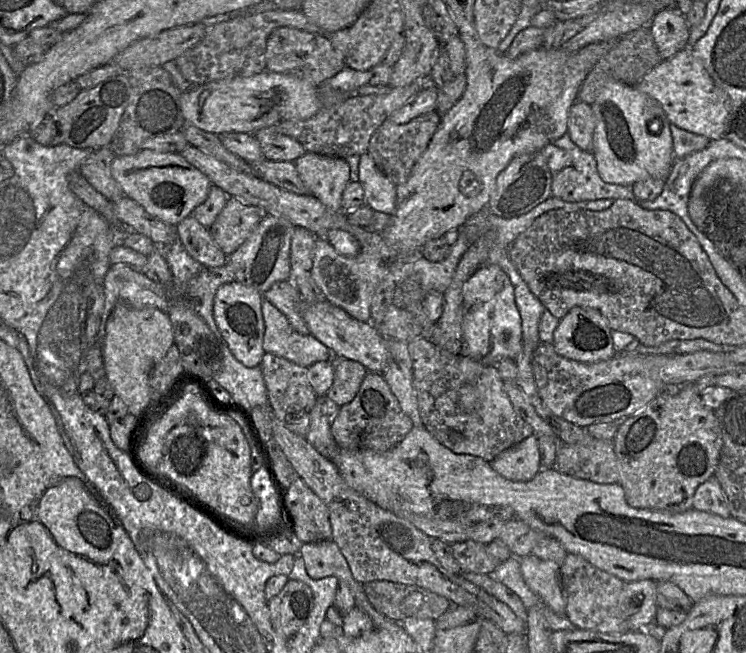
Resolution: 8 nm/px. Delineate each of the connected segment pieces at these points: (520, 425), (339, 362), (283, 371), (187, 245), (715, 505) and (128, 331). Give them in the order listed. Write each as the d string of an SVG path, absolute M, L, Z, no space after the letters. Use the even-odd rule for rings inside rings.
M421 334L417 336L413 341L409 343L409 353L412 360L412 367L413 367L413 377L414 377L414 388L416 391L417 401L418 401L418 408L420 411L420 416L423 422L423 427L444 447L448 448L455 454L468 454L479 457L484 461L491 462L497 457L500 453L504 452L505 450L513 447L514 445L522 442L523 440L527 439L531 435L534 435L532 428L524 421L524 419L517 414L515 409L513 408L509 397L507 396L504 390L504 380L498 373L498 370L495 366L486 365L478 360L475 360L467 355L452 355L444 350L439 349L436 345L432 343L431 340L427 340L422 337ZM465 384L473 385L479 392L479 399L480 399L480 407L475 409L472 412L464 411L458 404L458 397L459 397L459 390Z
M332 351L331 361L334 380L325 396L341 407L354 399L368 370L357 361L335 356Z
M270 353L263 355L259 367L267 390L268 406L274 417L290 431L305 437L310 425L311 411L318 397L308 380L308 368Z
M192 215L183 219L175 228L186 251L202 265L215 268L228 262L228 256L215 243L209 229Z
M711 476L697 487L693 497L693 508L723 518L730 517L726 497L715 476Z
M119 301L108 319L103 345L105 377L114 395L127 406L135 419L143 419L150 401L149 374L174 344L173 326L169 314L157 308L136 309Z

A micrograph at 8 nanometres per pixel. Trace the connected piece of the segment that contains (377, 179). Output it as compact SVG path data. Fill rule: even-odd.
M368 152L359 156L359 182L364 189L366 205L375 212L388 215L395 212L397 185L381 172Z

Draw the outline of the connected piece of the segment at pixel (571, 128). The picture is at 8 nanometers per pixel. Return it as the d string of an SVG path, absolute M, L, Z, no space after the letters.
M576 101L569 109L567 132L582 150L592 152L595 117L590 104Z

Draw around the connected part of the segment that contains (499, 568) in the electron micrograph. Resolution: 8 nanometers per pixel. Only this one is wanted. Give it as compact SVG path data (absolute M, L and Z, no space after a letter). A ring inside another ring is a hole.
M512 556L499 563L490 574L493 579L513 591L529 609L541 605L539 597L527 586L521 573L520 558Z

